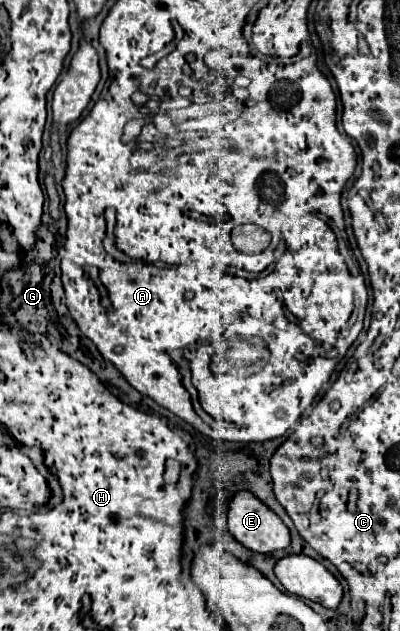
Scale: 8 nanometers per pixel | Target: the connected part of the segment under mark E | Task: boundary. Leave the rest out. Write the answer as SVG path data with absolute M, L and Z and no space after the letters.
M237 491L233 495L227 515L229 515L229 531L231 531L231 535L251 551L271 553L271 551L285 549L289 545L289 529L285 527L285 523L279 519L277 513L273 513L263 501L259 501L249 491Z

